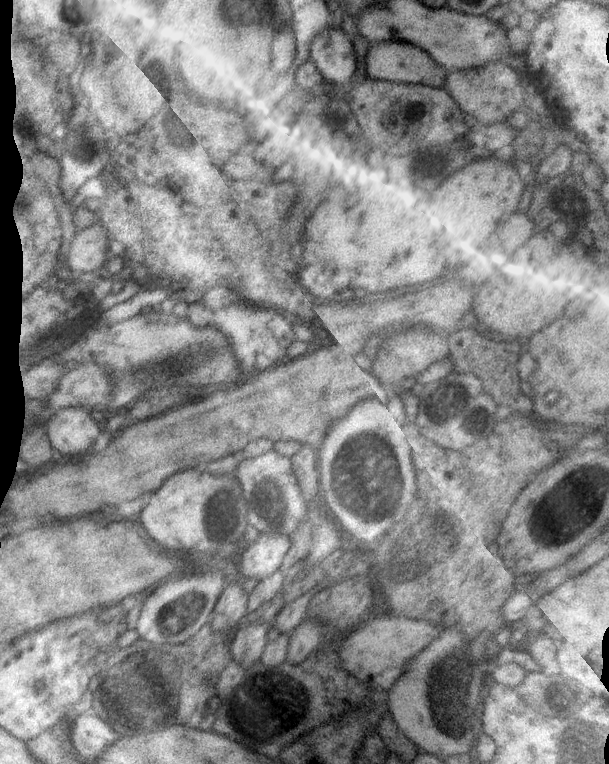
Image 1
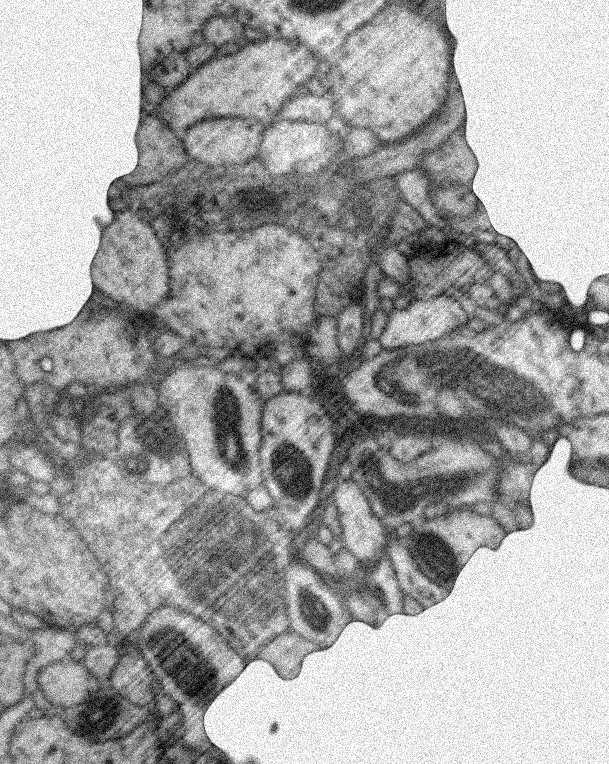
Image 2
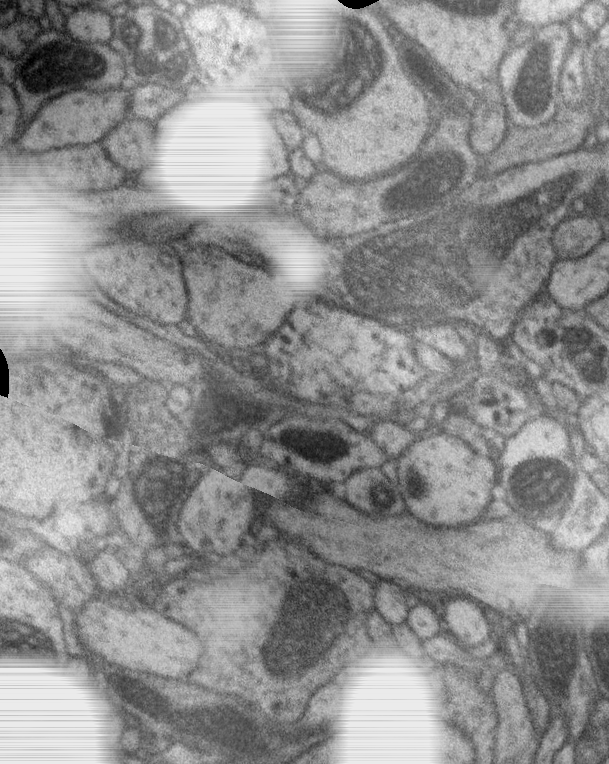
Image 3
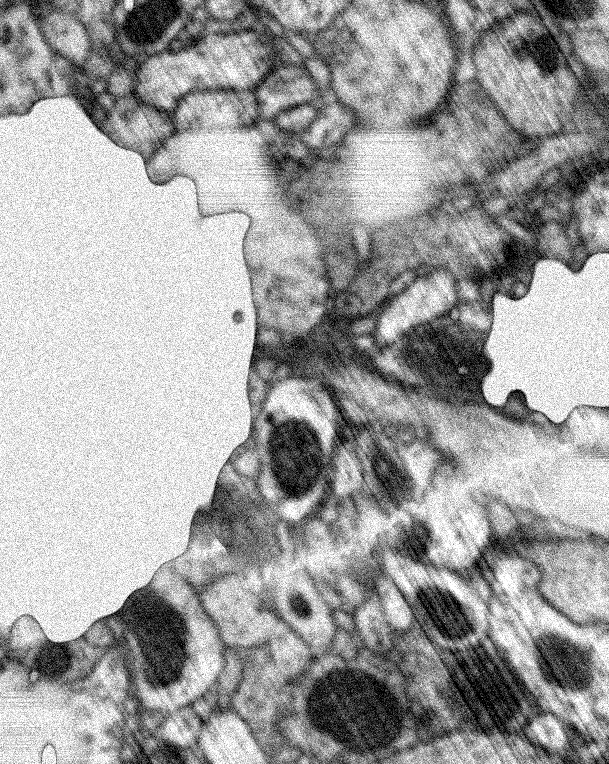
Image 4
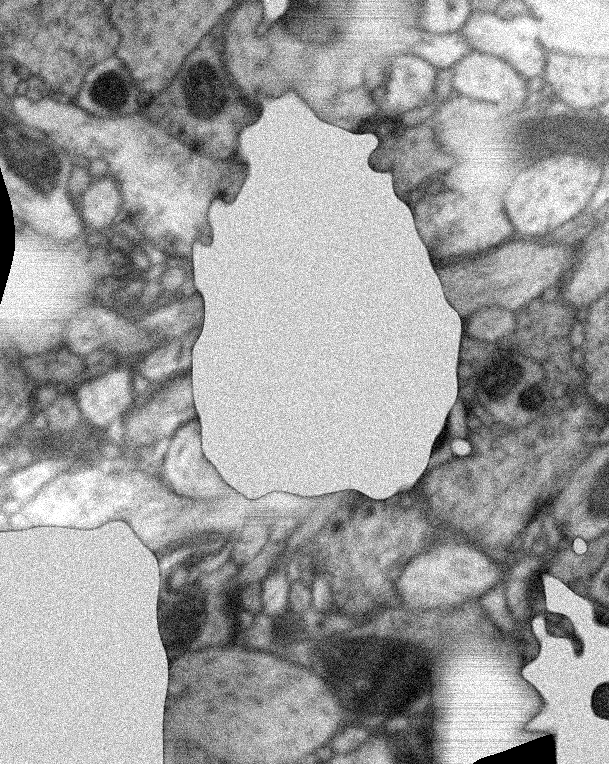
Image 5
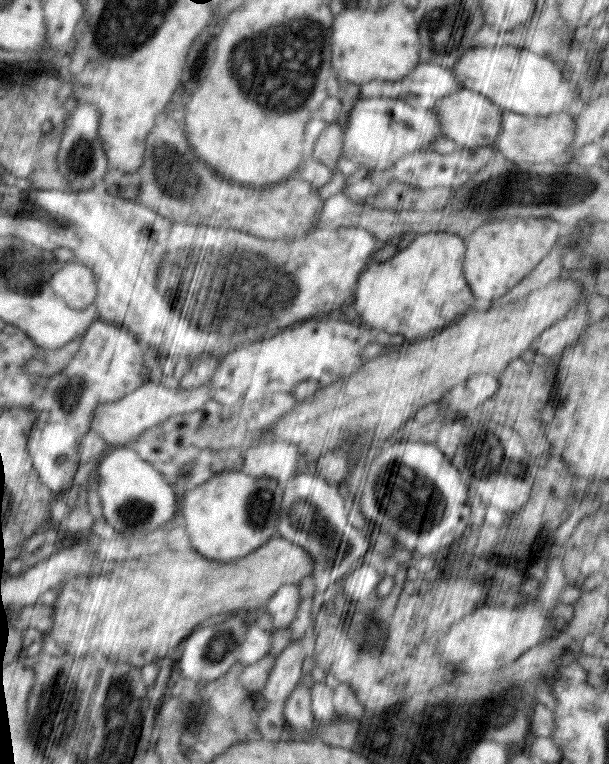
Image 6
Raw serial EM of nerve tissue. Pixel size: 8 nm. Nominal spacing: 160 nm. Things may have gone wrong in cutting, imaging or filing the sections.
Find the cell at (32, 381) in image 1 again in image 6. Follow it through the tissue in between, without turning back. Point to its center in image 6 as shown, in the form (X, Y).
(120, 422)

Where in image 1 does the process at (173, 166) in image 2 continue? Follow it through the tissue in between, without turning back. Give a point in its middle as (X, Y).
(492, 93)

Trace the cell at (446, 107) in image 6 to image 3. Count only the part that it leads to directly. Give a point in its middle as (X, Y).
(131, 146)

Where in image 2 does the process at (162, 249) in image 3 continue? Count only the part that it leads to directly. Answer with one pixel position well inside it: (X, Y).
(118, 252)

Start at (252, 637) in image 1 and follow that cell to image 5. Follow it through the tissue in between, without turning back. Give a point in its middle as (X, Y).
(276, 587)

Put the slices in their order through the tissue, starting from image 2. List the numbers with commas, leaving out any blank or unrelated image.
2, 4, 1, 5, 6, 3

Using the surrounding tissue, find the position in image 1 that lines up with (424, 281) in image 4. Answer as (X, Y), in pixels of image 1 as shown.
(228, 287)

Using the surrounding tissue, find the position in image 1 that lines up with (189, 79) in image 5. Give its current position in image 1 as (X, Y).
(167, 120)

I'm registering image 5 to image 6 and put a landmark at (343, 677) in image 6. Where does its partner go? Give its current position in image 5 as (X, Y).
(327, 590)

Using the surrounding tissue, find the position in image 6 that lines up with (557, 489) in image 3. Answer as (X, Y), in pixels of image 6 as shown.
(124, 525)

